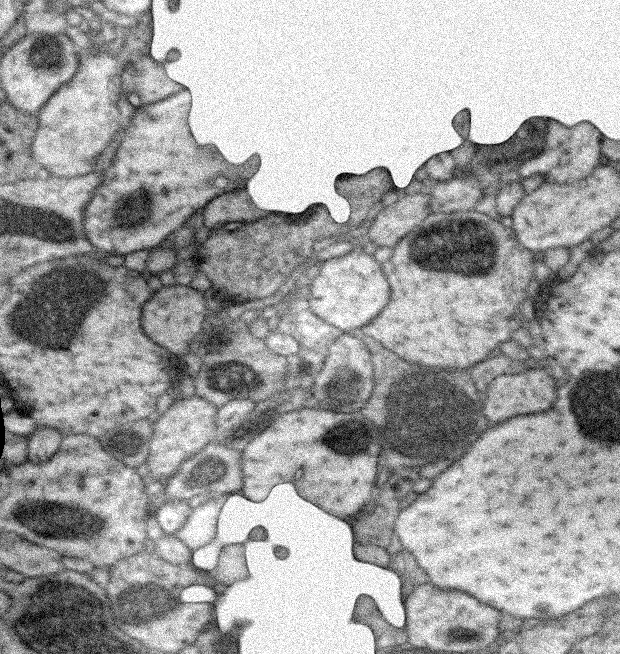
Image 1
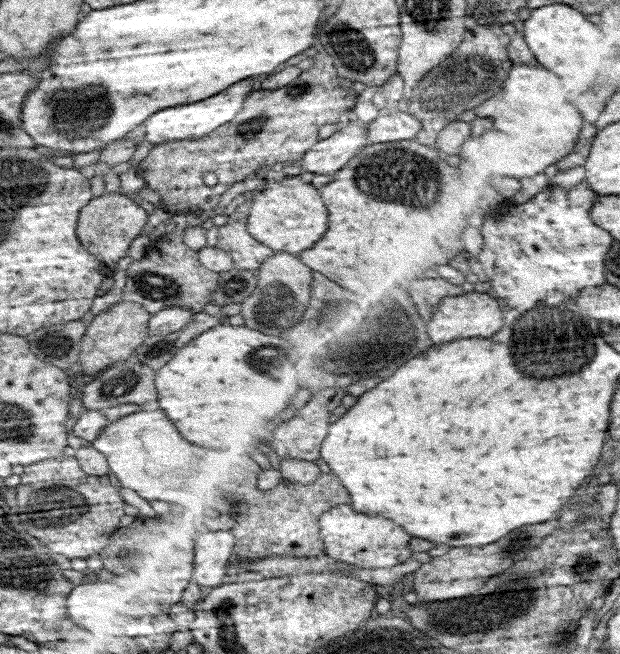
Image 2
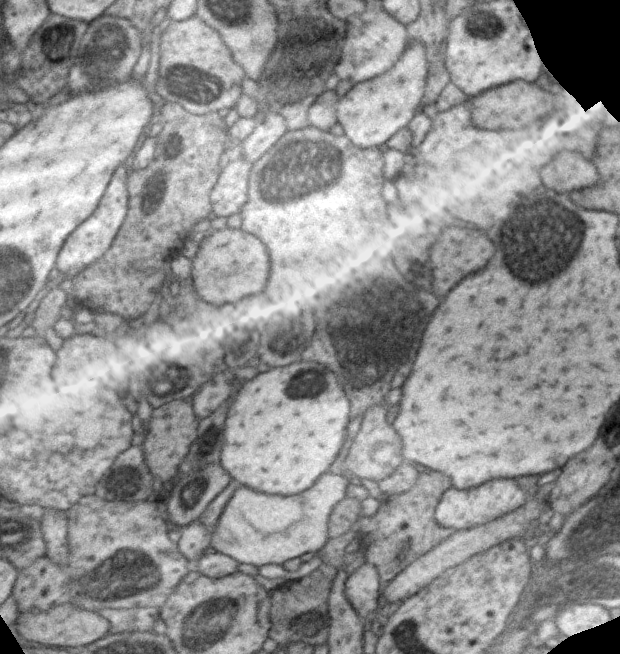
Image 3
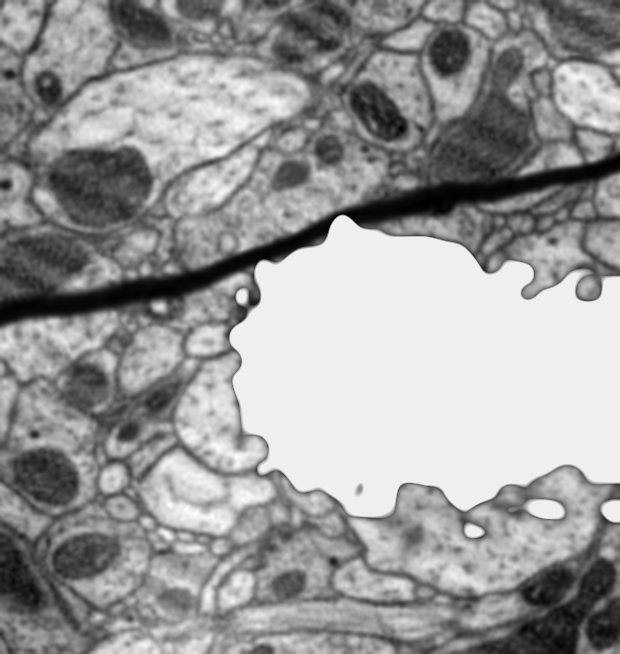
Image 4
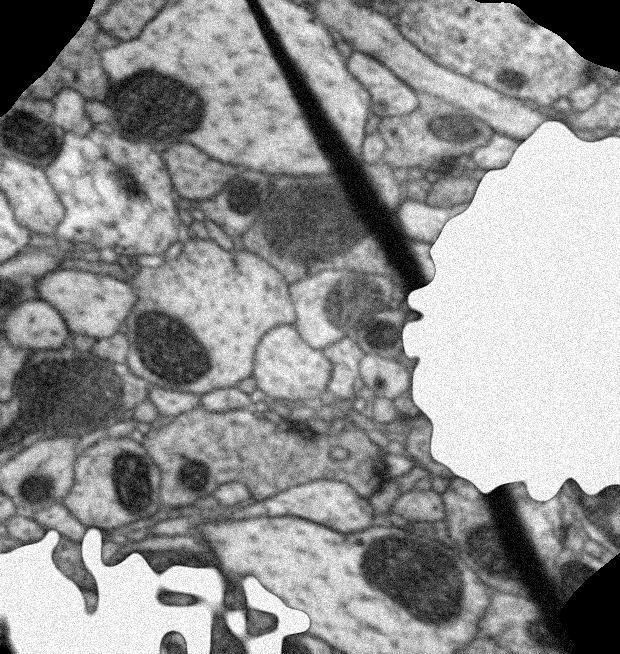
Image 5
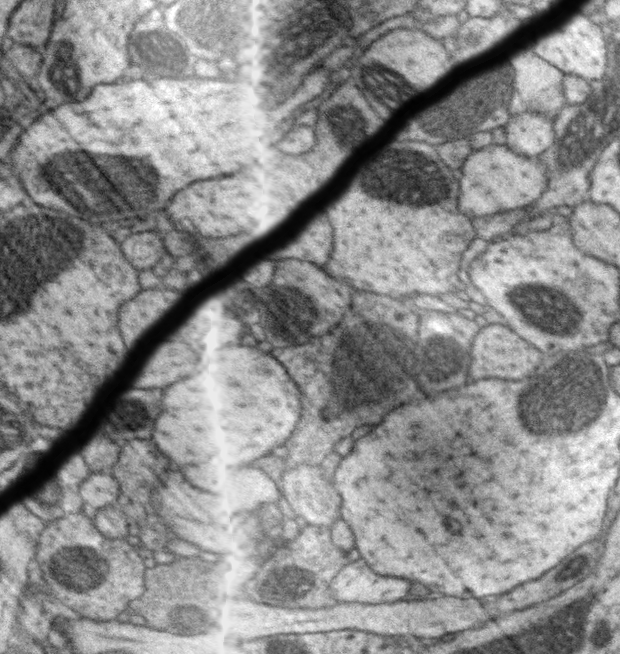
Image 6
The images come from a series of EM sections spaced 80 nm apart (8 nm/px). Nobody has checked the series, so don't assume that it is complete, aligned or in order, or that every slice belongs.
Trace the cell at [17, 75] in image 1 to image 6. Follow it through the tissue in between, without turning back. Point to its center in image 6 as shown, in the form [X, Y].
[32, 25]

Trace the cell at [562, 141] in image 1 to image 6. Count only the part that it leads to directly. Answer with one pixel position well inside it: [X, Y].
[527, 135]

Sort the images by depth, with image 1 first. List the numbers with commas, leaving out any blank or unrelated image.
1, 2, 3, 4, 5, 6

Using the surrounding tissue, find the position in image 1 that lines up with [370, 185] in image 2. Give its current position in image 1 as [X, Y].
[430, 255]

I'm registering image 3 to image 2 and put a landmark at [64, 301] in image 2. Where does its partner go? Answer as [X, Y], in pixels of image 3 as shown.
[104, 442]

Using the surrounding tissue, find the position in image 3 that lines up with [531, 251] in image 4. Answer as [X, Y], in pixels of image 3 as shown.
[427, 159]

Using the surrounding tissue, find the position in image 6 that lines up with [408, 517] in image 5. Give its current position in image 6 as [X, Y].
[146, 233]

